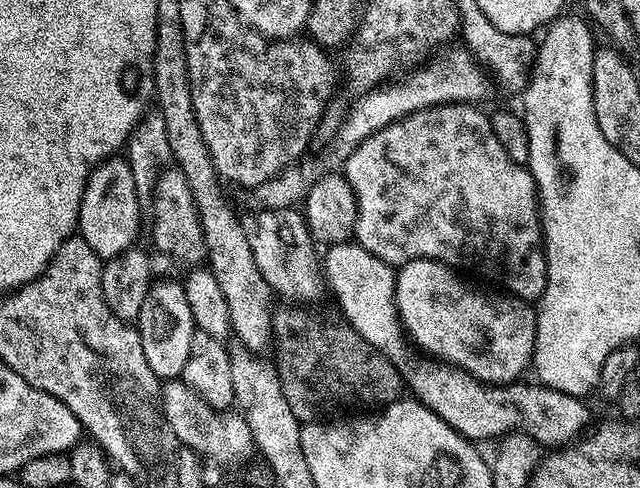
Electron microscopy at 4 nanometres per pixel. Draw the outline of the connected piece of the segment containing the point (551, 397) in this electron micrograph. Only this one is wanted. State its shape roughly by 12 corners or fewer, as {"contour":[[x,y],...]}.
{"contour":[[356,241],[325,251],[341,318],[465,439],[575,442],[590,411],[537,381],[480,383],[413,359],[395,268]]}

